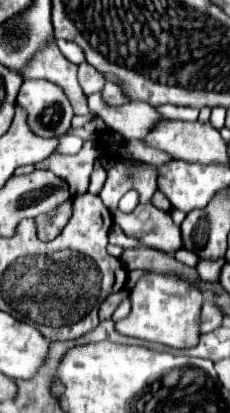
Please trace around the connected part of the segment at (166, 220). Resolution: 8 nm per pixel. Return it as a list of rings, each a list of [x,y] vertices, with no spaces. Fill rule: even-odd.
[[[140,204],[134,212],[114,212],[114,222],[124,230],[126,236],[138,238],[144,246],[174,254],[182,248],[180,226],[176,226],[168,212],[154,208],[152,204]]]

